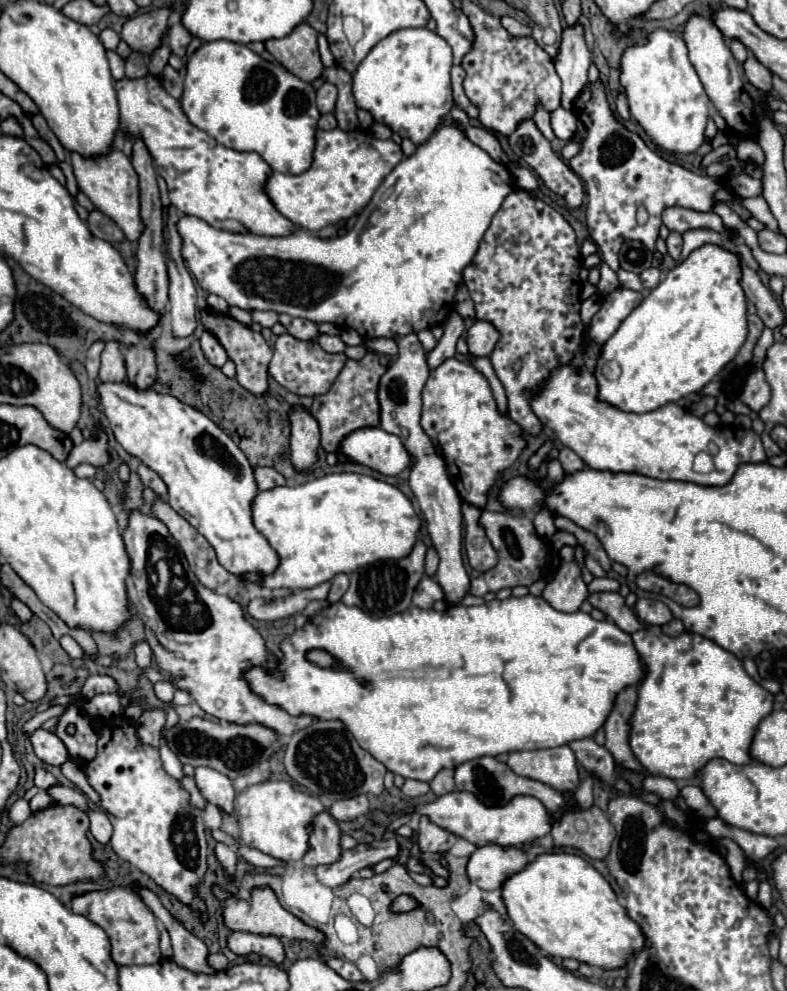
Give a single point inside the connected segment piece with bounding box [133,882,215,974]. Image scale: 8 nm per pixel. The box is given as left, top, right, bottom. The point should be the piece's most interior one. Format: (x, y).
(189, 952)

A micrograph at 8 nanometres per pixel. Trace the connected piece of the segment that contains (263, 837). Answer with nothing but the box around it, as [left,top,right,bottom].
[235,780,325,862]

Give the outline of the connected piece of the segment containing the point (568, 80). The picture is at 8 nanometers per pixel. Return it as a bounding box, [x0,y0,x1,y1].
[553,24,591,110]

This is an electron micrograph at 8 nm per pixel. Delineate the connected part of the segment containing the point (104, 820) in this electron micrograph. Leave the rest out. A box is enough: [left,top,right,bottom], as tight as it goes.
[87,810,113,844]

